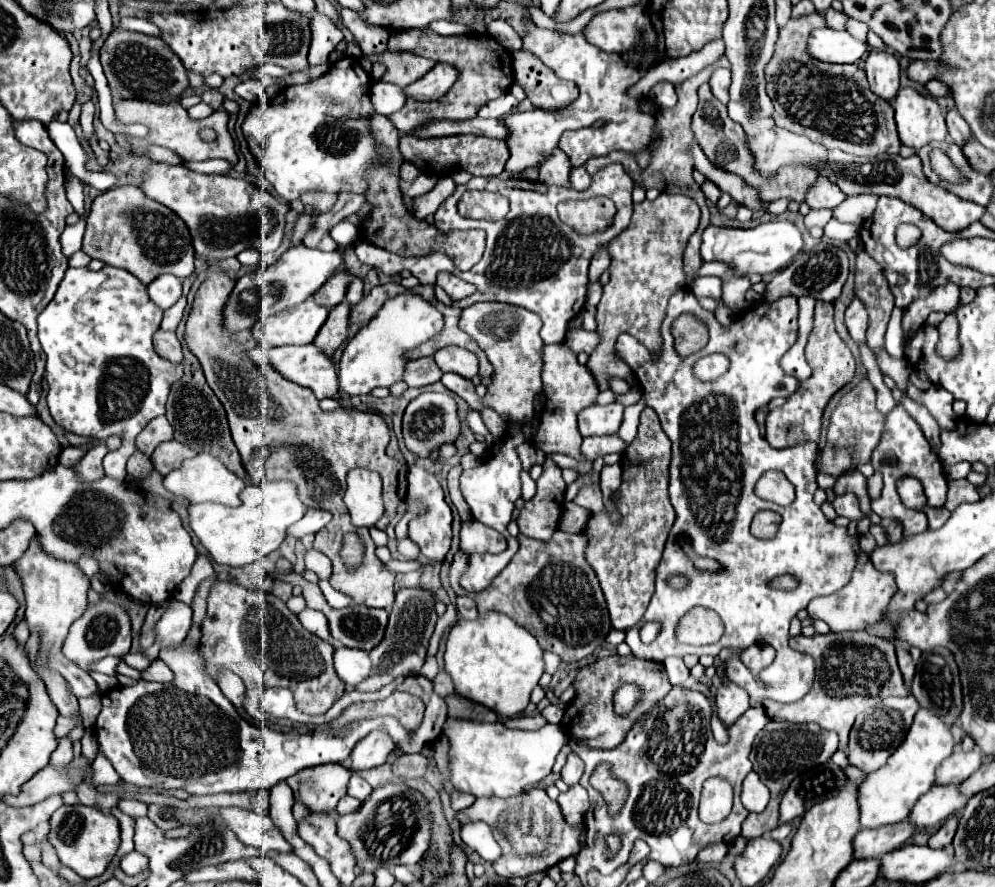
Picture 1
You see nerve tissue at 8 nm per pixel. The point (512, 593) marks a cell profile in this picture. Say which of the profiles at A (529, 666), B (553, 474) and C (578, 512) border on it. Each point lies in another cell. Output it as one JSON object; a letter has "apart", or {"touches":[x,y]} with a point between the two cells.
{"A":{"touches":[516,624]},"B":{"touches":[538,538]},"C":{"touches":[570,532]}}

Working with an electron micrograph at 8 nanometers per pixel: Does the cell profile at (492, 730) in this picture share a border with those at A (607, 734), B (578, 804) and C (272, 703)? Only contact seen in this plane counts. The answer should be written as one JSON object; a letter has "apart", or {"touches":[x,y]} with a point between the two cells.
{"A":{"touches":[565,733]},"B":"apart","C":{"touches":[443,725]}}

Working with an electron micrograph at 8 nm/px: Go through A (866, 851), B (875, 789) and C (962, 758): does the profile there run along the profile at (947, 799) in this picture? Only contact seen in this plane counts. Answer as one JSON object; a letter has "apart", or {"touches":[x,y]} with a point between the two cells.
{"A":{"touches":[912,824]},"B":{"touches":[917,800]},"C":{"touches":[946,784]}}

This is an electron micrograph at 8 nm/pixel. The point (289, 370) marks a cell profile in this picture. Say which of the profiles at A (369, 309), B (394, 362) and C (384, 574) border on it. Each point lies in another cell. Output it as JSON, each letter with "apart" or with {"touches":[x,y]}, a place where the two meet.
{"A":"apart","B":{"touches":[338,382]},"C":{"touches":[280,374]}}

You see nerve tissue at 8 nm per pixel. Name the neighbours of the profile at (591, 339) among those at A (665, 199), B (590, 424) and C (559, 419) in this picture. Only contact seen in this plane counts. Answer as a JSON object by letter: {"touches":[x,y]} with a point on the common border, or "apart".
{"A":{"touches":[599,342]},"B":"apart","C":{"touches":[569,348]}}

